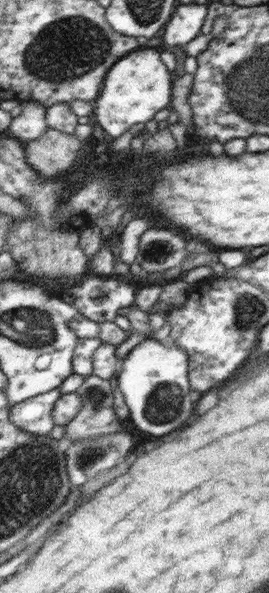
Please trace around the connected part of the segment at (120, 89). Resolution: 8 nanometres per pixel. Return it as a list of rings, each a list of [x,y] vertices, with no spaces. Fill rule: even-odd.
[[[138,50],[132,56],[124,56],[112,72],[108,72],[108,84],[104,84],[104,92],[100,92],[99,99],[91,114],[102,130],[115,139],[126,132],[132,124],[152,120],[156,112],[171,110],[172,82],[176,80],[174,71],[168,71],[168,64],[164,64],[164,56],[154,50]]]

